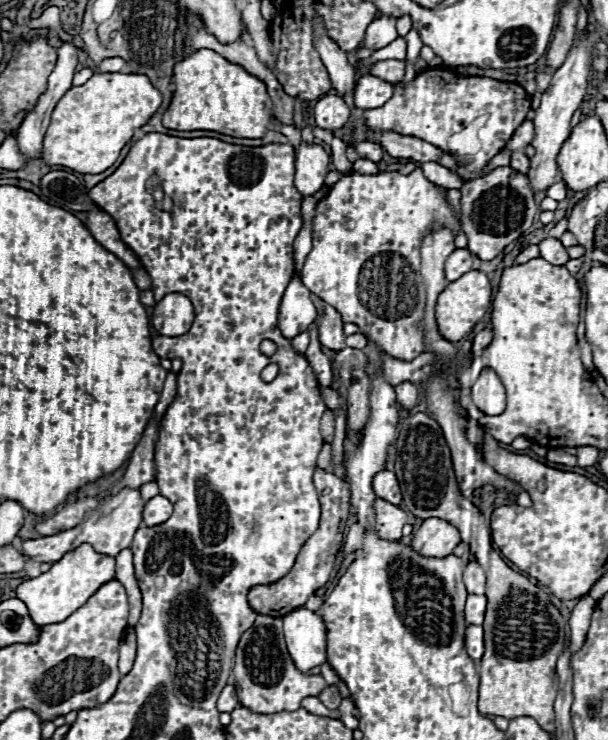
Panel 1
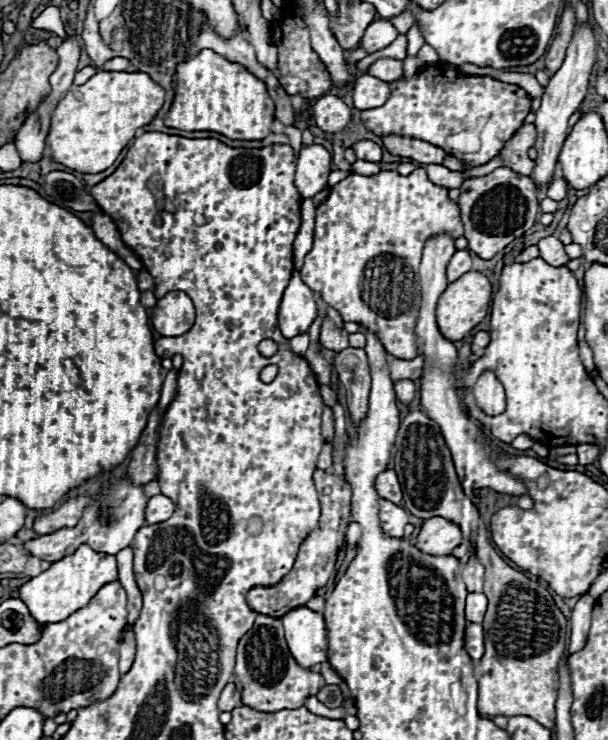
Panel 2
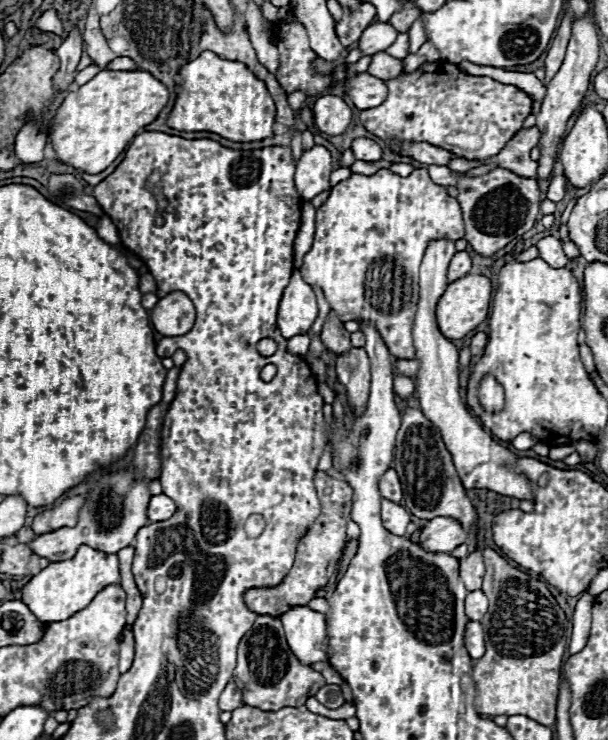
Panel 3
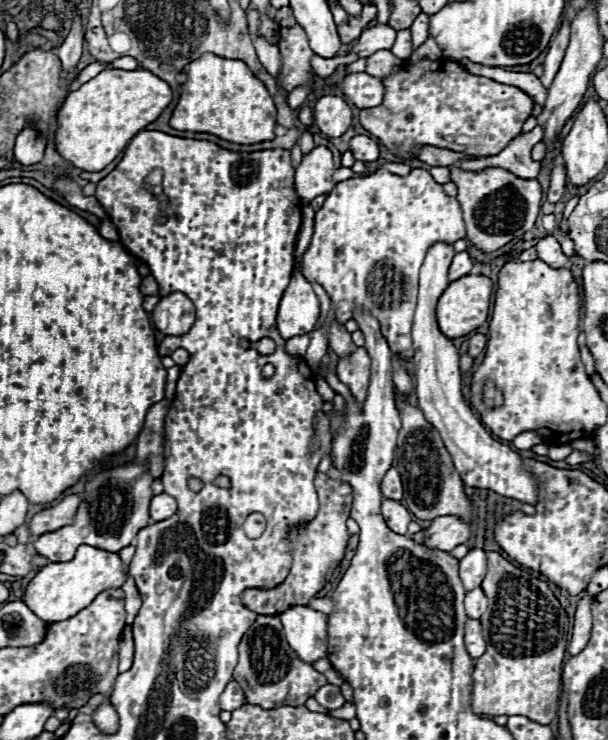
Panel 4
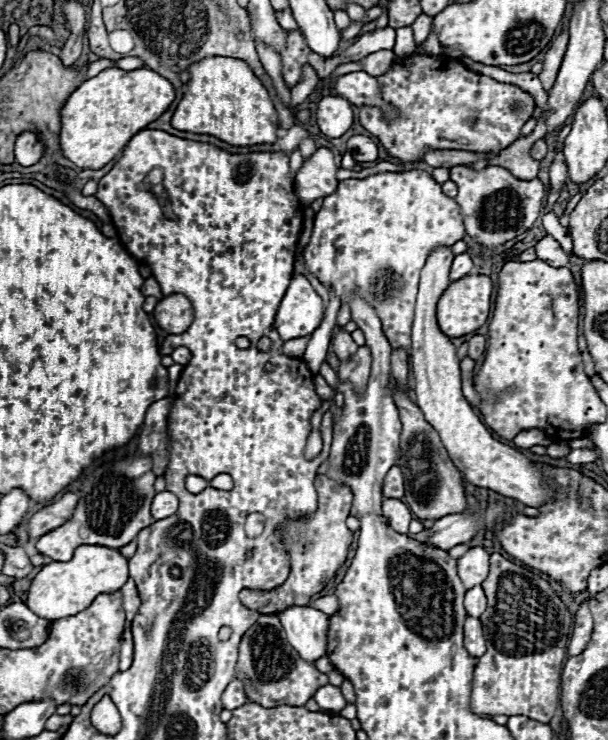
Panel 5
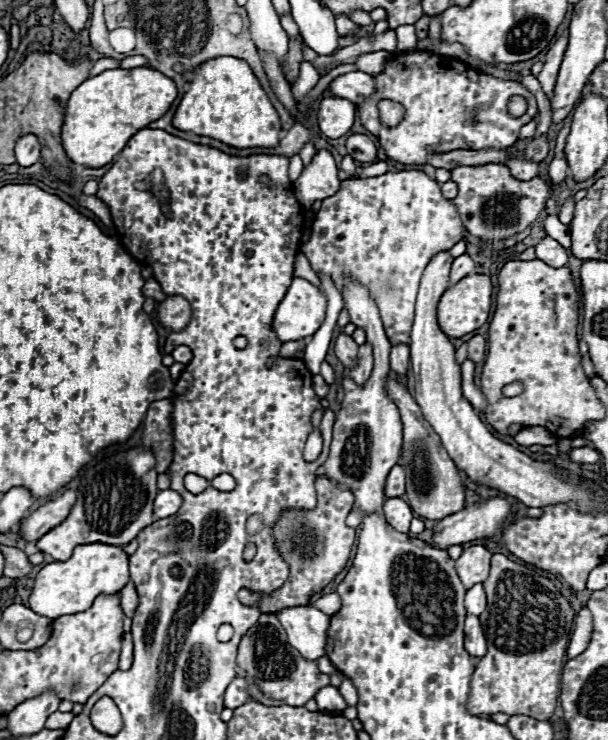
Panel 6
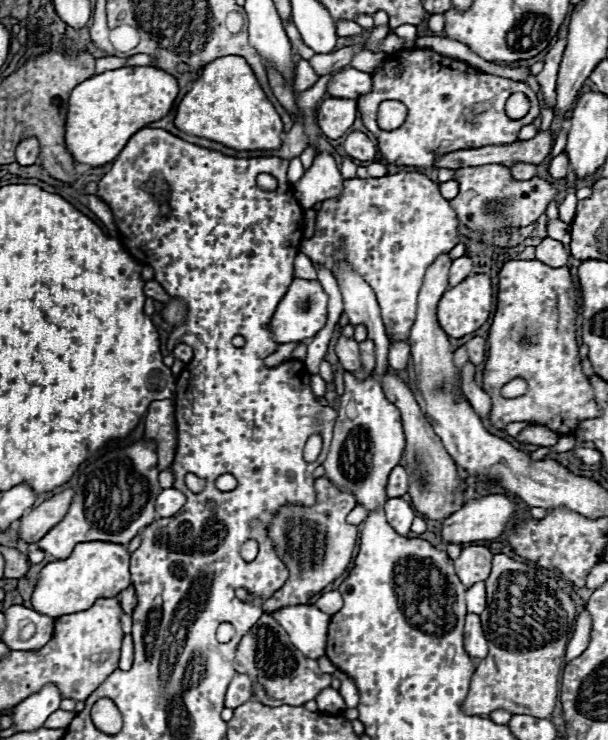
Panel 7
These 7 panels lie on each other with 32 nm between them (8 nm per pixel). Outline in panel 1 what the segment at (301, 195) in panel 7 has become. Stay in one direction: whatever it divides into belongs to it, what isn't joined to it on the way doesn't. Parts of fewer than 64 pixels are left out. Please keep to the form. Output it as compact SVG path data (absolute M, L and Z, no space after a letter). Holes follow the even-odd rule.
M300 142L296 148L296 188L302 196L312 196L324 186L324 178L328 174L328 154L318 144Z

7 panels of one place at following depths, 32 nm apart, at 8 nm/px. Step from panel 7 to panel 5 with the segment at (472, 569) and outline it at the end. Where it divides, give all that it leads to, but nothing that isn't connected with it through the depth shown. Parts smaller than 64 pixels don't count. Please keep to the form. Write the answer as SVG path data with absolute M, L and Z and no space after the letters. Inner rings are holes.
M470 548L458 560L458 574L466 586L466 590L474 588L474 584L482 584L488 576L488 552L484 548Z

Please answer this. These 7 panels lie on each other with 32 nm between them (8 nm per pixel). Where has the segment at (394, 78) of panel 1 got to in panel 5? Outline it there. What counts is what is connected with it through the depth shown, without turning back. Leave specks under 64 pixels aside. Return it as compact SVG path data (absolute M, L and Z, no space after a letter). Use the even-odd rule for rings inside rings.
M378 50L378 52L362 58L364 72L368 72L370 76L382 76L382 72L388 72L392 68L394 60L398 60L398 58L394 56L392 50Z

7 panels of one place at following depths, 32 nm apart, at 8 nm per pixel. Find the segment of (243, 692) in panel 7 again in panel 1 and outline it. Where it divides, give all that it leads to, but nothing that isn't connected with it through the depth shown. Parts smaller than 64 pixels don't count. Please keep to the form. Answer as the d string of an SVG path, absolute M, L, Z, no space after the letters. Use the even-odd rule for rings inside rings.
M228 684L218 698L218 712L232 712L238 706L240 706L240 700L236 696L236 690L232 684Z

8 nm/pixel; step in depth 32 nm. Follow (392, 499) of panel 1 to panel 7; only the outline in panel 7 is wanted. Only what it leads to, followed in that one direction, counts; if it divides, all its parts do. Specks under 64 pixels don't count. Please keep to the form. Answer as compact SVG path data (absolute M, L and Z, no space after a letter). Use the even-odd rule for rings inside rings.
M396 466L388 476L386 494L388 494L388 498L400 498L406 492L408 492L408 474L402 466Z

